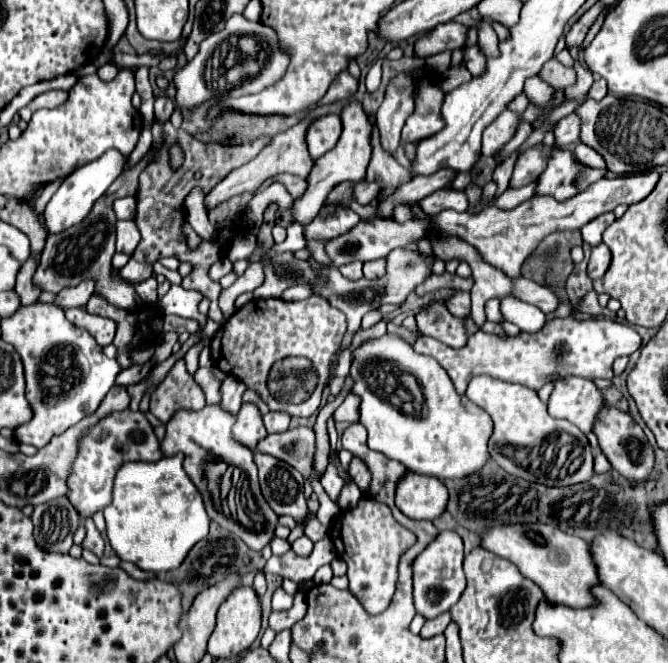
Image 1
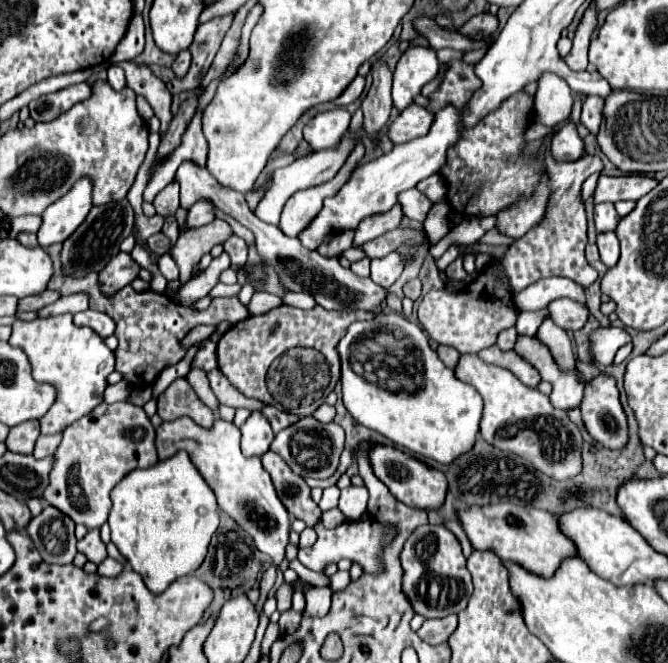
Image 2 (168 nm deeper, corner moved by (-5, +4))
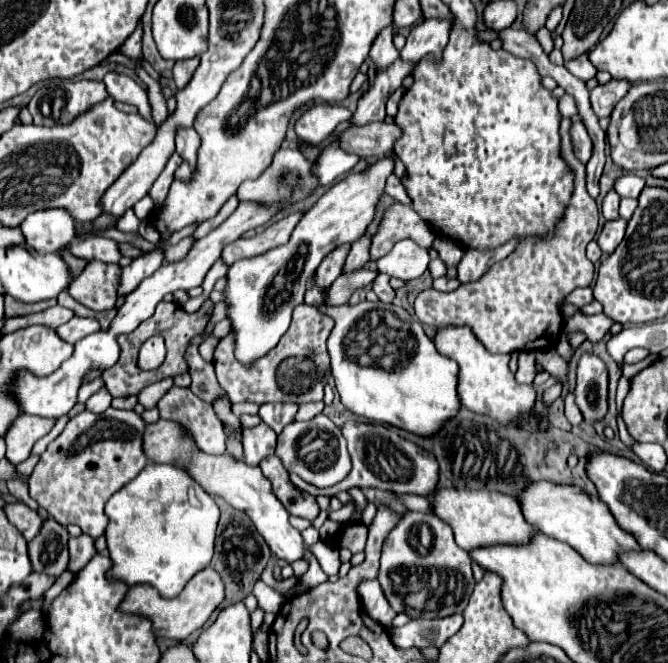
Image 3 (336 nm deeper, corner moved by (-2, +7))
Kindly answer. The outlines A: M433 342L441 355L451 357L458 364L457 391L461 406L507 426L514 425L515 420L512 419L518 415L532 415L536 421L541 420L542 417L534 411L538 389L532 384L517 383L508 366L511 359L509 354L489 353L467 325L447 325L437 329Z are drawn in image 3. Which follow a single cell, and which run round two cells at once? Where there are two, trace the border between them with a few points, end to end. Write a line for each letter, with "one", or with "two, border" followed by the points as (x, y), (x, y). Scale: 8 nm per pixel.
A: one

